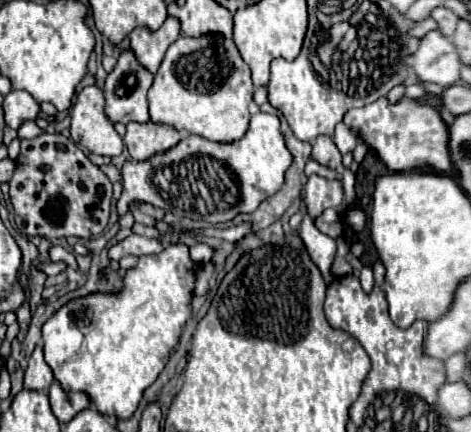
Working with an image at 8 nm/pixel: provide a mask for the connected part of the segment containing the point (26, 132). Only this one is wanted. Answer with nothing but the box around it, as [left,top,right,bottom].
[17,121,43,139]

